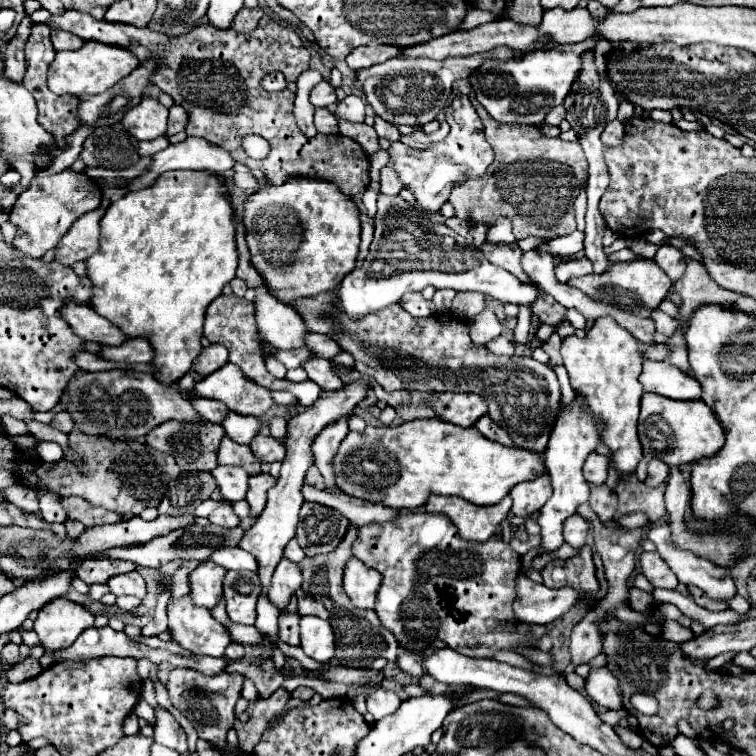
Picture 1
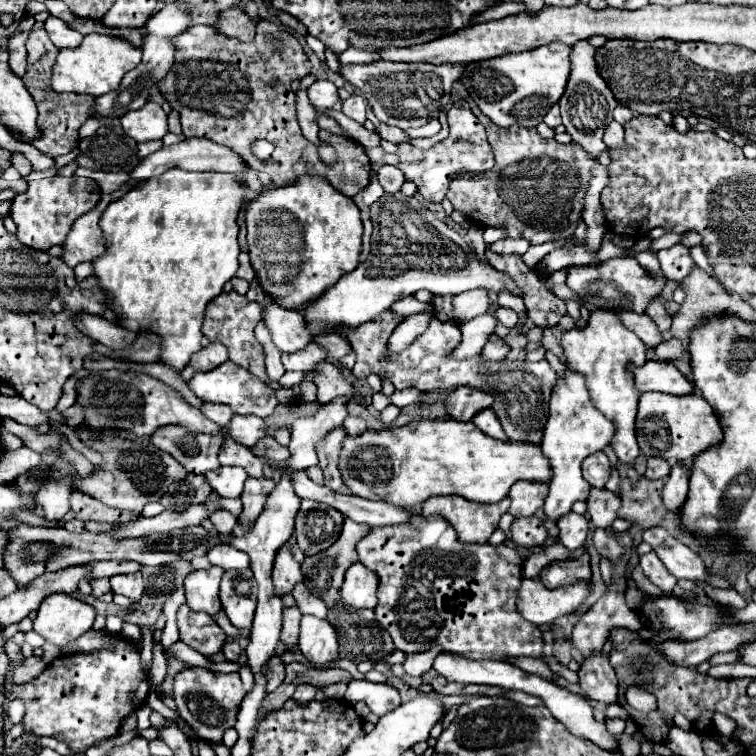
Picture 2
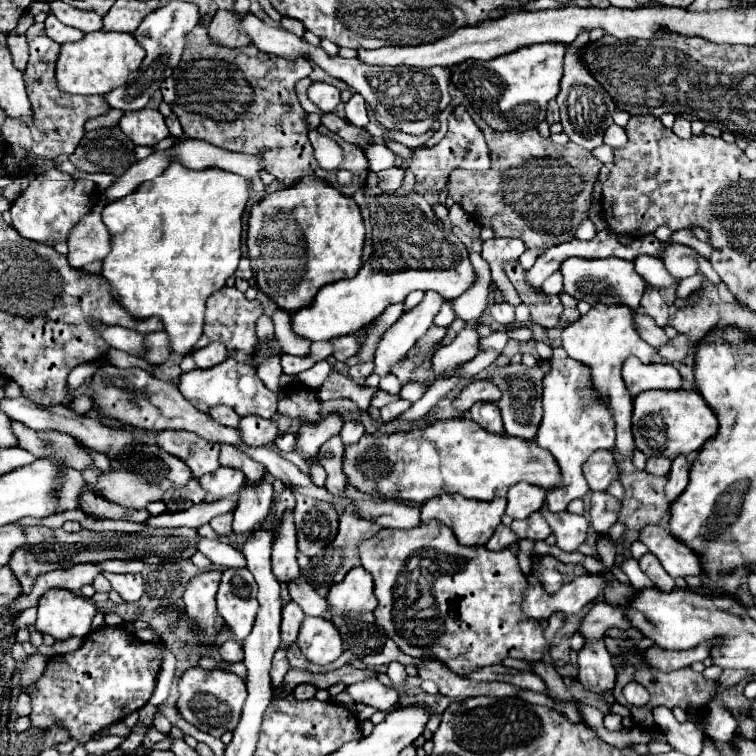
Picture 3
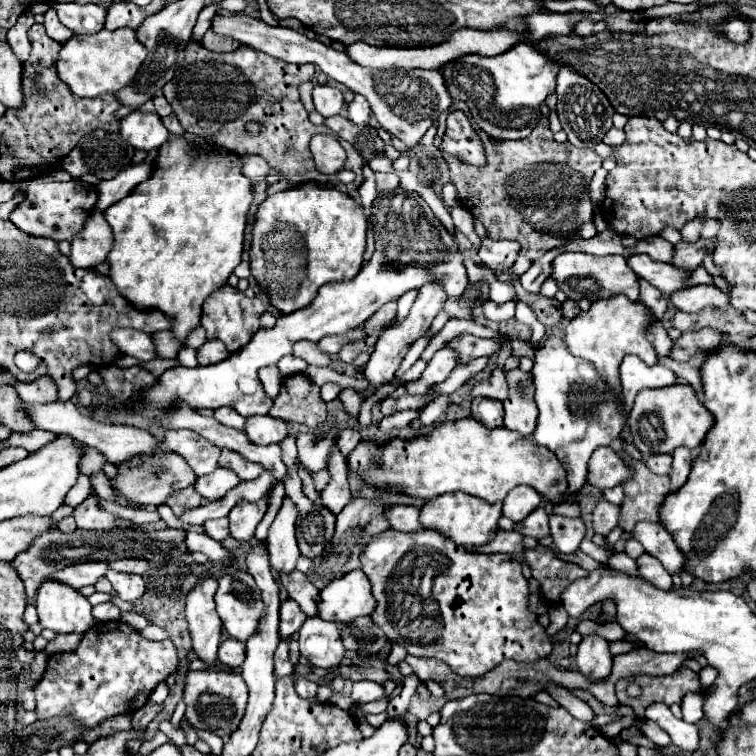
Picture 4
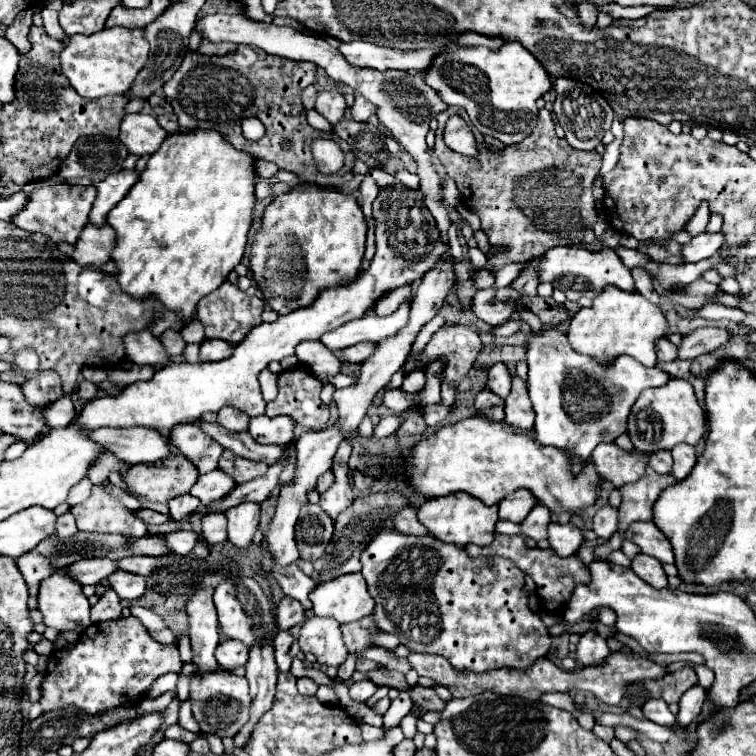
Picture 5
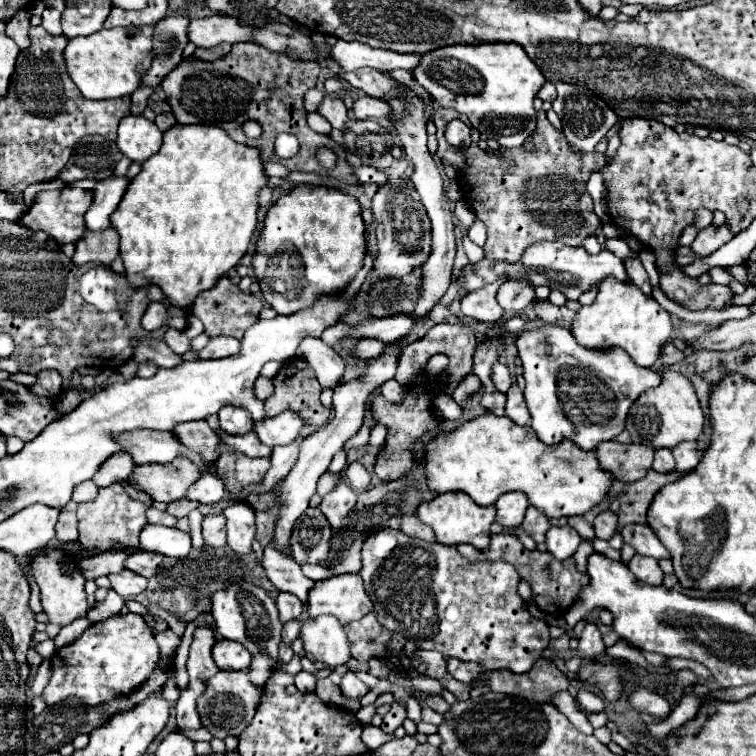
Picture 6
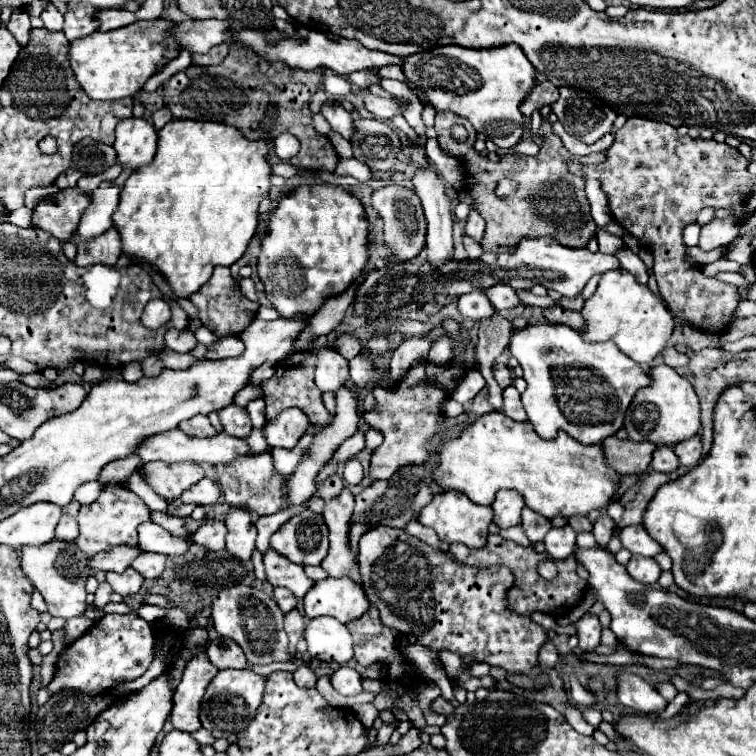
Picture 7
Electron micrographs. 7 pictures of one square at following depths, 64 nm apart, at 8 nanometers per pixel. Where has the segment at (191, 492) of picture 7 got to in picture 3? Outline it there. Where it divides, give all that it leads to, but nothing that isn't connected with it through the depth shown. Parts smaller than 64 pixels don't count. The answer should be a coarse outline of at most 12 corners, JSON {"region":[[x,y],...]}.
{"region":[[220,466],[200,476],[206,492],[218,498],[234,496],[246,484],[236,468]]}

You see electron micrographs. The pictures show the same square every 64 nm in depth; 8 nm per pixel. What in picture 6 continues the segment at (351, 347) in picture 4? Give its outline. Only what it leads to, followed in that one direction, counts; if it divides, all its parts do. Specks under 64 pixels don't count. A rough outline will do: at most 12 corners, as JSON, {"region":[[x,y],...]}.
{"region":[[360,340],[348,354],[356,360],[376,358],[384,350],[380,340]]}

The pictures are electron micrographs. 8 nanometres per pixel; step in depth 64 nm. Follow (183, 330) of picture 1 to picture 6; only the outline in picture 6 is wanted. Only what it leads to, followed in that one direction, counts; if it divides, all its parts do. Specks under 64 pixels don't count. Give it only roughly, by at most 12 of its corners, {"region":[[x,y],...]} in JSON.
{"region":[[174,126],[110,216],[182,310],[246,254],[260,152]]}

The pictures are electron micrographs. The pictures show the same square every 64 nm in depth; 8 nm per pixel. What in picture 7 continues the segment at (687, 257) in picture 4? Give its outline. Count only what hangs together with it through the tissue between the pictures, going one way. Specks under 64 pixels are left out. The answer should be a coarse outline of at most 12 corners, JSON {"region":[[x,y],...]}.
{"region":[[720,220],[702,226],[698,248],[708,252],[730,244],[738,226]]}

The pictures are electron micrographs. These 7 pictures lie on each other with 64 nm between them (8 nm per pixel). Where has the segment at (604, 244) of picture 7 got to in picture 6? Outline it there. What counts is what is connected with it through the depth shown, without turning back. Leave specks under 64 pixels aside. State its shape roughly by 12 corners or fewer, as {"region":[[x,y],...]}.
{"region":[[608,238],[606,246],[622,260],[637,258],[622,238]]}

